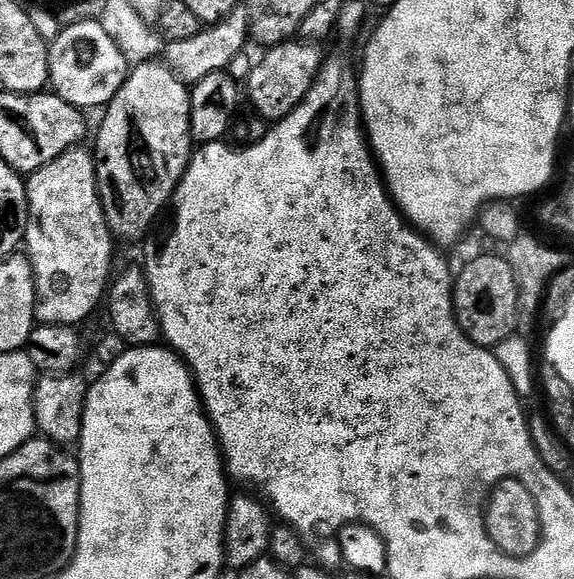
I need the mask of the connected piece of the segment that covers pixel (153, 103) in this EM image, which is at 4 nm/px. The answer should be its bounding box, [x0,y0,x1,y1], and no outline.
[94,61,194,239]

